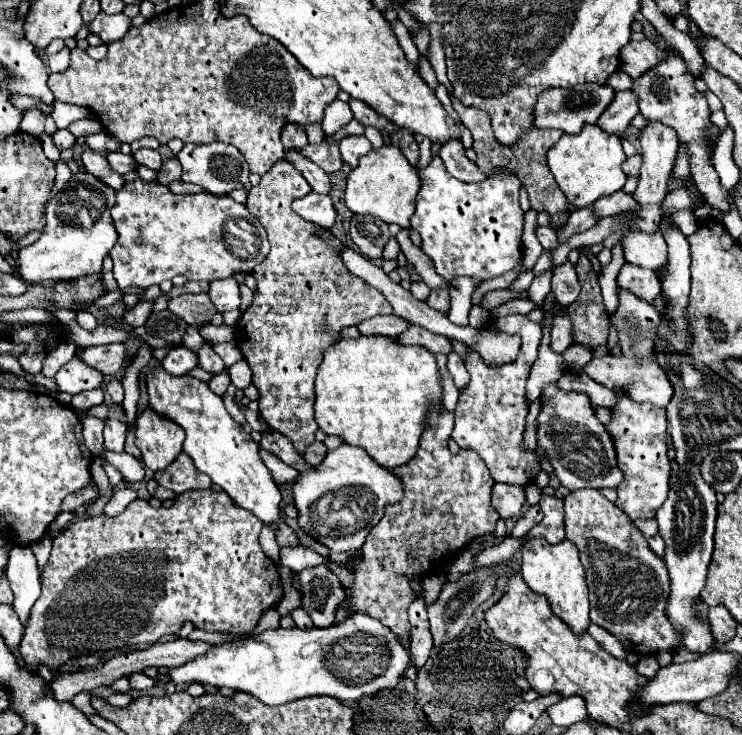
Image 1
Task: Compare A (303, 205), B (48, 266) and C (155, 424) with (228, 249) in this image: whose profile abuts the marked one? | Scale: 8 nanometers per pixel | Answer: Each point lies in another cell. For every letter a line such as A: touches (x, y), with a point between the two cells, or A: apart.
A: apart
B: touches (114, 223)
C: apart

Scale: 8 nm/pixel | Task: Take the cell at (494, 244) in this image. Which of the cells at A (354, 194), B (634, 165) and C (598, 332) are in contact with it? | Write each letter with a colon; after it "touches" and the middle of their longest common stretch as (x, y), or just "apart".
A: touches (415, 197)
B: apart
C: apart

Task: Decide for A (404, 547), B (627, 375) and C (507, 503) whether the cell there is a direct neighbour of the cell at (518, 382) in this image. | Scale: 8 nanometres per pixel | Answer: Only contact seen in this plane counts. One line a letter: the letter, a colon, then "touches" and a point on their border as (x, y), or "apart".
A: touches (482, 460)
B: apart
C: touches (510, 483)

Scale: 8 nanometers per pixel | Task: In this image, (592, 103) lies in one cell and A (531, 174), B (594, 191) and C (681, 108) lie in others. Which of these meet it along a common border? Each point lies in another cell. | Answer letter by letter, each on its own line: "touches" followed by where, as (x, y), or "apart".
A: touches (549, 128)
B: touches (581, 130)
C: apart

